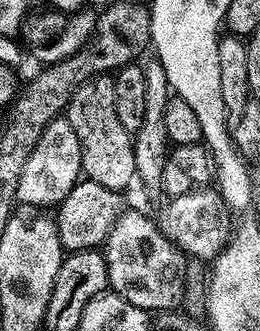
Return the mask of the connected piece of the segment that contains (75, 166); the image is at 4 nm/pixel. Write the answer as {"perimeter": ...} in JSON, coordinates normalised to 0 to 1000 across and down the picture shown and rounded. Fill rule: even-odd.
{"perimeter":[[[223,353],[181,378],[165,414],[150,414],[150,438],[119,450],[119,474],[104,474],[104,498],[88,498],[88,526],[73,532],[73,571],[62,610],[100,613],[112,631],[204,631],[235,613],[258,583],[315,538],[312,453],[304,414],[288,414],[288,390],[273,390],[262,353]]]}

